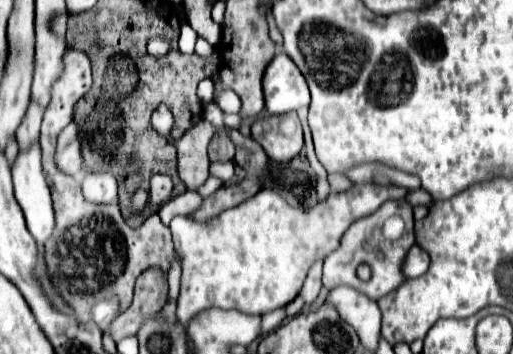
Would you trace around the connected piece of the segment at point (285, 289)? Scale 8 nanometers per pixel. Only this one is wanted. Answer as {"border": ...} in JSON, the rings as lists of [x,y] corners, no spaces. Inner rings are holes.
{"border":[[[353,185],[349,191],[331,193],[329,201],[318,202],[304,209],[291,207],[279,193],[273,189],[261,189],[251,199],[241,205],[223,211],[219,217],[209,221],[195,221],[189,215],[177,215],[171,221],[171,233],[175,251],[181,257],[183,275],[181,275],[181,293],[177,299],[177,319],[181,325],[189,323],[197,313],[209,307],[221,309],[241,309],[247,315],[265,315],[279,307],[291,303],[303,287],[309,267],[319,259],[327,257],[333,249],[339,247],[339,241],[347,227],[375,211],[375,195],[387,195],[383,185]]]}

